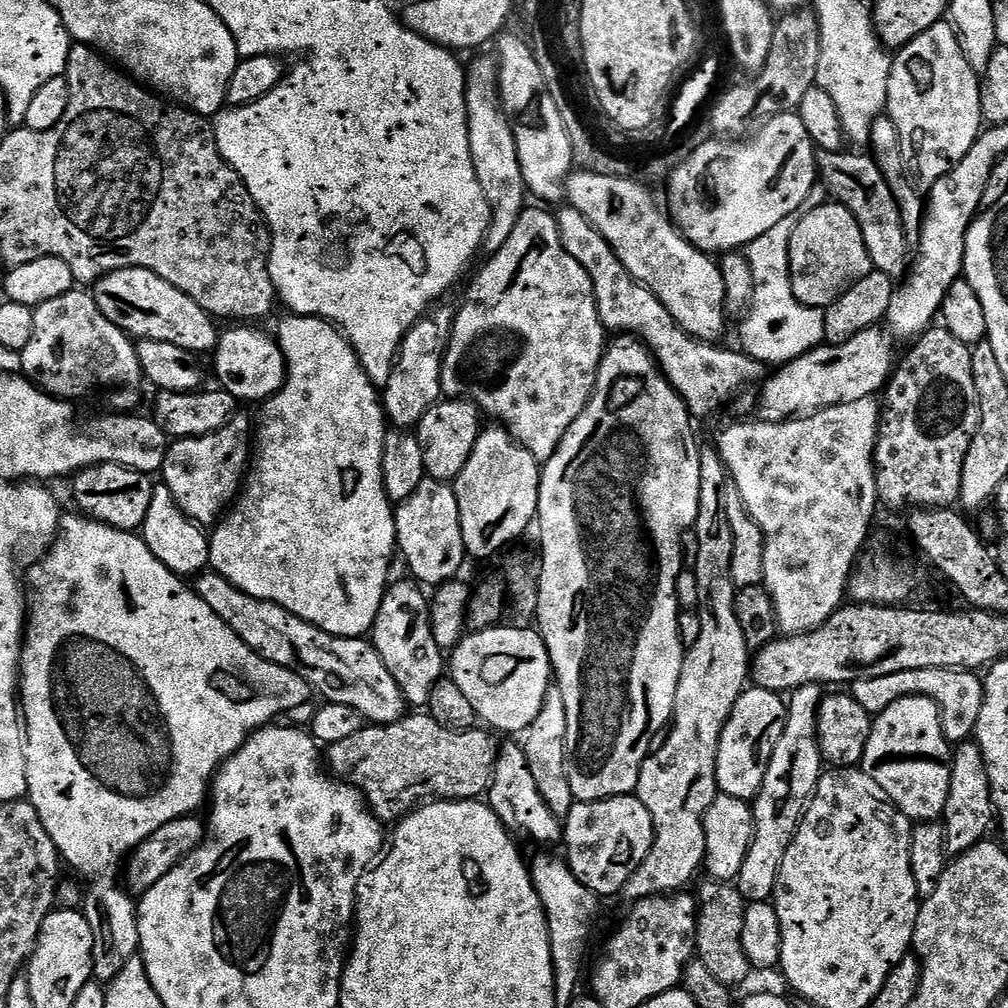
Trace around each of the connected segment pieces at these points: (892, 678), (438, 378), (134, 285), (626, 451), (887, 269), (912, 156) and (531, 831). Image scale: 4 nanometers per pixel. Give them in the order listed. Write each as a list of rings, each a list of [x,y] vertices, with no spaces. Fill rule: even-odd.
[[[963,668],[898,670],[898,674],[882,674],[882,678],[862,678],[854,681],[850,686],[850,694],[858,702],[858,706],[862,706],[862,710],[873,714],[879,714],[886,710],[886,706],[907,696],[925,696],[940,707],[945,738],[959,746],[975,733],[978,714],[982,714],[984,682],[975,671]]]
[[[448,302],[437,303],[431,311],[421,316],[400,343],[400,355],[396,357],[396,364],[392,367],[390,382],[386,382],[382,390],[384,415],[393,429],[415,429],[420,419],[442,399],[442,366],[454,319],[453,305],[444,303]]]
[[[123,268],[106,274],[91,289],[98,310],[133,338],[174,342],[182,350],[203,354],[211,353],[218,339],[218,324],[207,312],[203,312],[182,290],[170,286],[166,278],[158,278],[145,268]]]
[[[623,334],[617,335],[613,340],[616,341],[607,345],[604,356],[600,359],[600,369],[596,372],[596,387],[592,390],[587,406],[570,426],[570,430],[566,430],[555,454],[543,461],[536,512],[538,525],[540,524],[540,590],[534,624],[540,637],[544,639],[552,663],[555,687],[562,690],[562,702],[566,702],[564,761],[566,774],[570,778],[570,790],[577,802],[609,800],[612,796],[635,793],[642,762],[653,751],[661,733],[669,727],[686,651],[686,644],[680,641],[682,609],[676,597],[676,583],[680,573],[686,568],[682,536],[684,531],[695,525],[700,501],[700,448],[698,443],[696,444],[695,434],[692,433],[692,413],[688,411],[686,402],[674,390],[672,383],[660,371],[651,350],[641,340]]]
[[[844,150],[820,152],[816,158],[819,179],[822,184],[828,187],[828,192],[832,195],[829,197],[835,203],[846,206],[846,210],[850,210],[850,214],[854,214],[854,218],[862,230],[862,238],[866,242],[866,250],[872,259],[873,269],[893,278],[899,278],[900,275],[900,277],[903,277],[910,268],[910,255],[908,256],[910,241],[907,232],[904,230],[902,214],[898,210],[898,204],[894,202],[894,196],[890,194],[890,186],[886,186],[886,178],[882,178],[882,170],[878,170],[876,163],[870,162],[867,155],[864,155],[865,157],[847,156],[846,153],[847,151]]]
[[[951,23],[930,26],[895,53],[886,115],[898,126],[904,162],[917,181],[925,180],[925,185],[931,186],[970,154],[970,146],[982,131],[981,83],[981,77],[966,62]]]
[[[519,743],[499,745],[496,754],[496,773],[492,776],[492,785],[489,786],[486,793],[486,803],[488,807],[494,810],[494,814],[508,829],[509,833],[517,834],[521,832],[524,836],[542,844],[556,845],[562,838],[562,820],[561,817],[554,815],[540,794],[538,786],[534,783],[534,774],[530,774],[530,762],[526,762],[526,754]]]

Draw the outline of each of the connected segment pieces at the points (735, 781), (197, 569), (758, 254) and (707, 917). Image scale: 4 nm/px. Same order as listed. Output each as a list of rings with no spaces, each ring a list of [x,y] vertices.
[[[755,686],[745,687],[738,702],[734,702],[734,710],[730,710],[730,718],[718,742],[716,786],[723,795],[755,801],[766,778],[774,746],[778,746],[778,738],[782,738],[782,730],[786,730],[787,717],[788,706],[781,693]]]
[[[163,482],[152,489],[150,510],[146,510],[142,535],[146,546],[150,546],[150,554],[154,554],[154,558],[158,558],[158,562],[162,562],[162,566],[169,568],[175,576],[195,578],[209,567],[209,533],[184,513]]]
[[[796,216],[782,218],[778,226],[766,230],[762,238],[754,238],[754,242],[750,242],[746,249],[748,265],[754,276],[754,294],[751,306],[739,321],[739,347],[765,366],[786,365],[825,343],[823,311],[807,308],[798,302],[790,282],[790,234],[796,222]]]
[[[705,879],[705,884],[694,892],[698,911],[696,913],[696,942],[694,952],[705,964],[710,974],[729,989],[735,984],[744,984],[754,972],[751,962],[743,950],[742,930],[746,901],[735,883]]]

